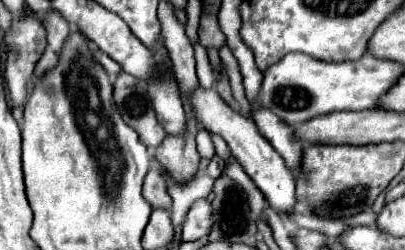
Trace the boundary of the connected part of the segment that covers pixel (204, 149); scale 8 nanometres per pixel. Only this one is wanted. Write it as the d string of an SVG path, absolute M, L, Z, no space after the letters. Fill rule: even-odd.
M201 129L196 136L197 150L201 154L201 158L211 158L215 154L215 148L213 148L213 142L208 131Z

